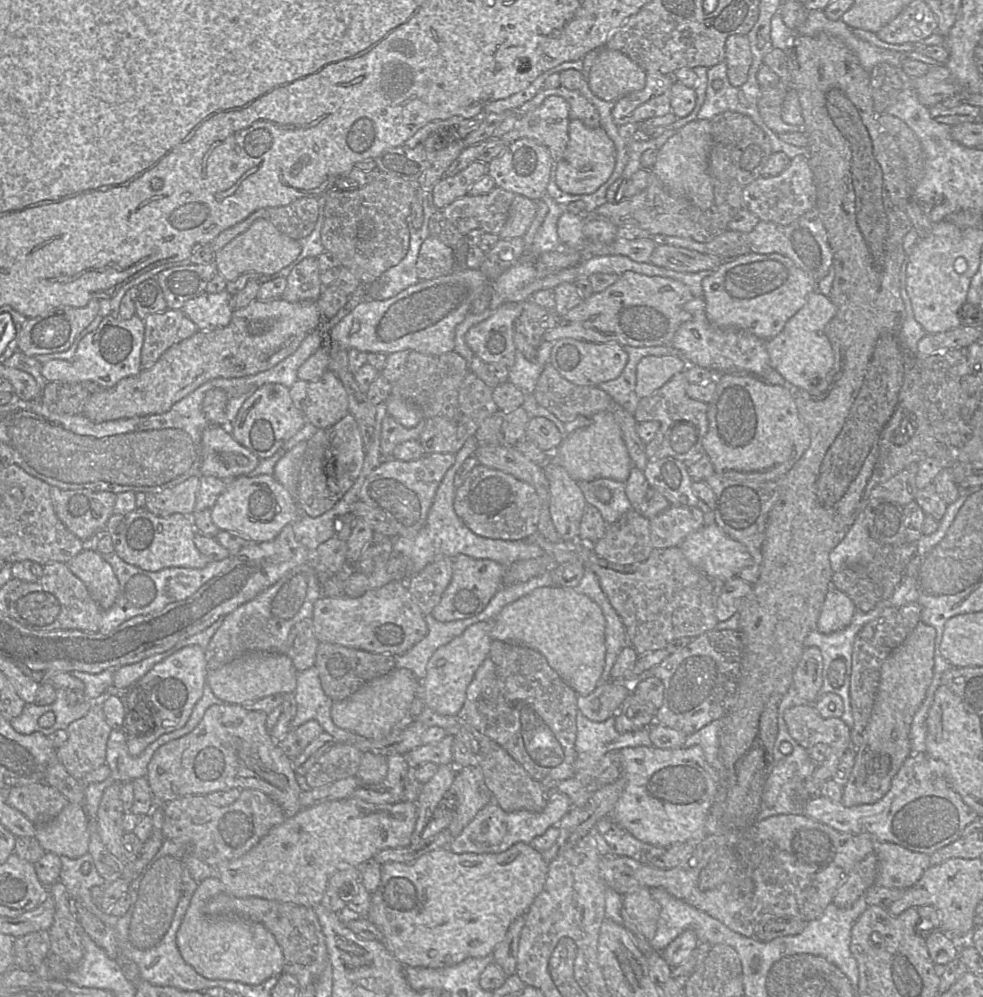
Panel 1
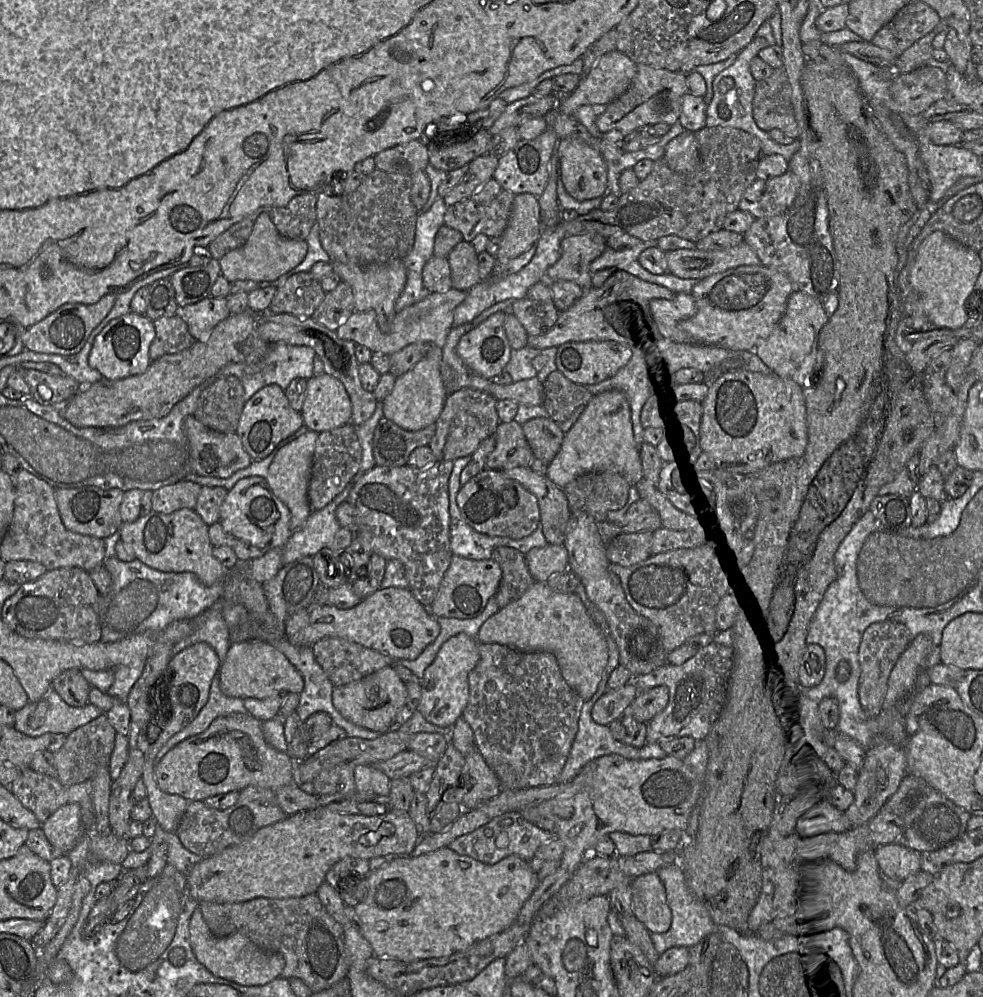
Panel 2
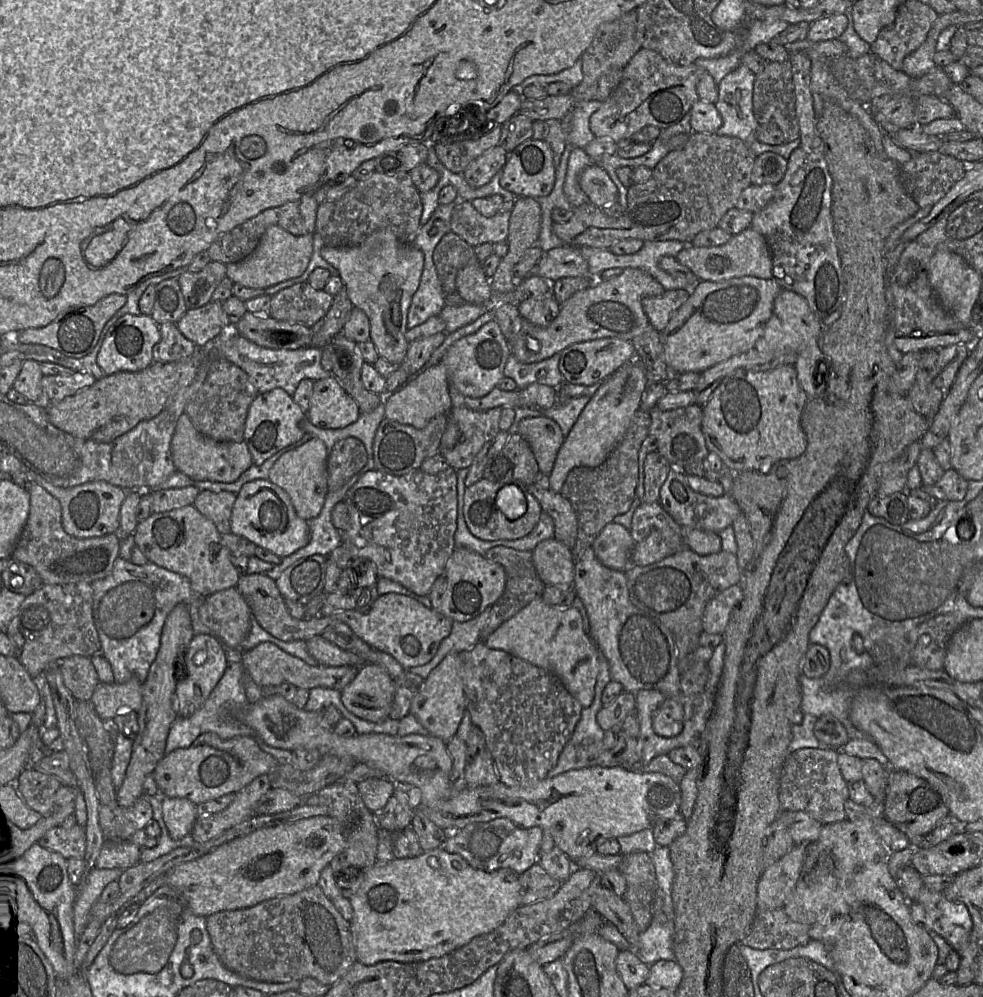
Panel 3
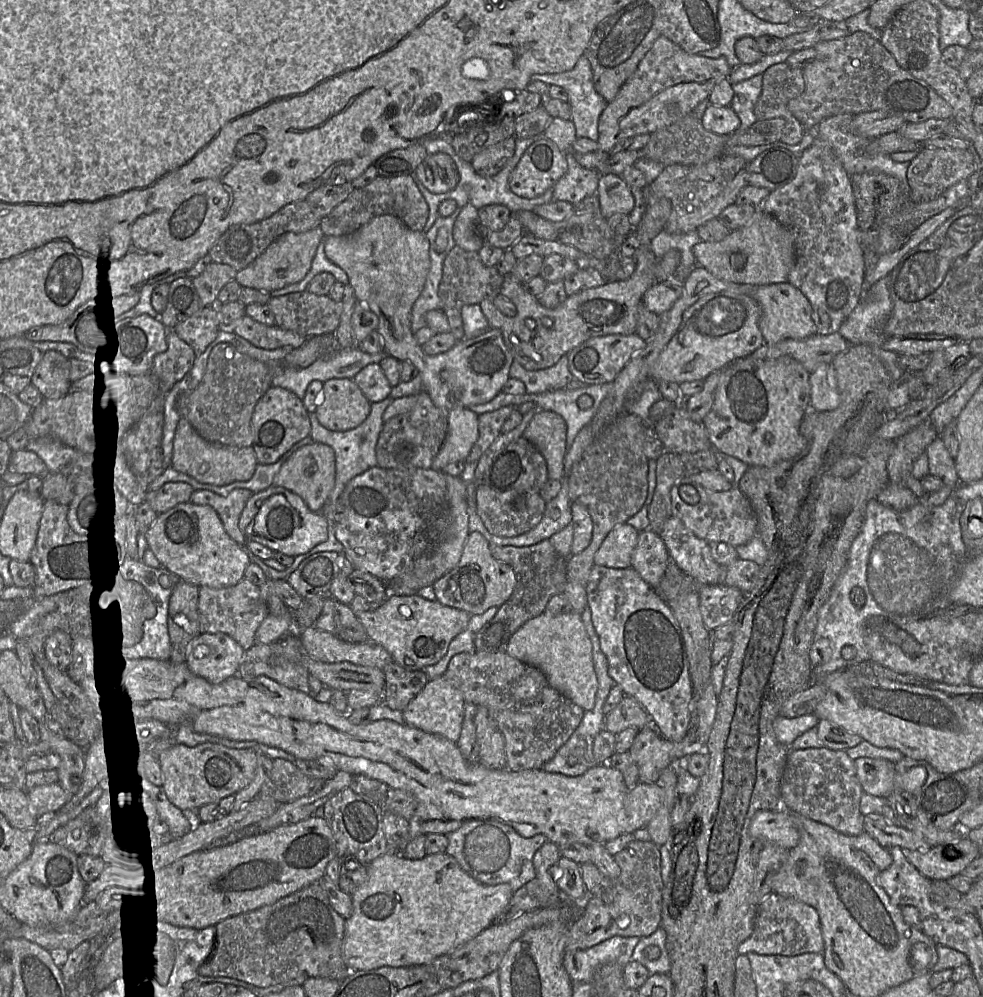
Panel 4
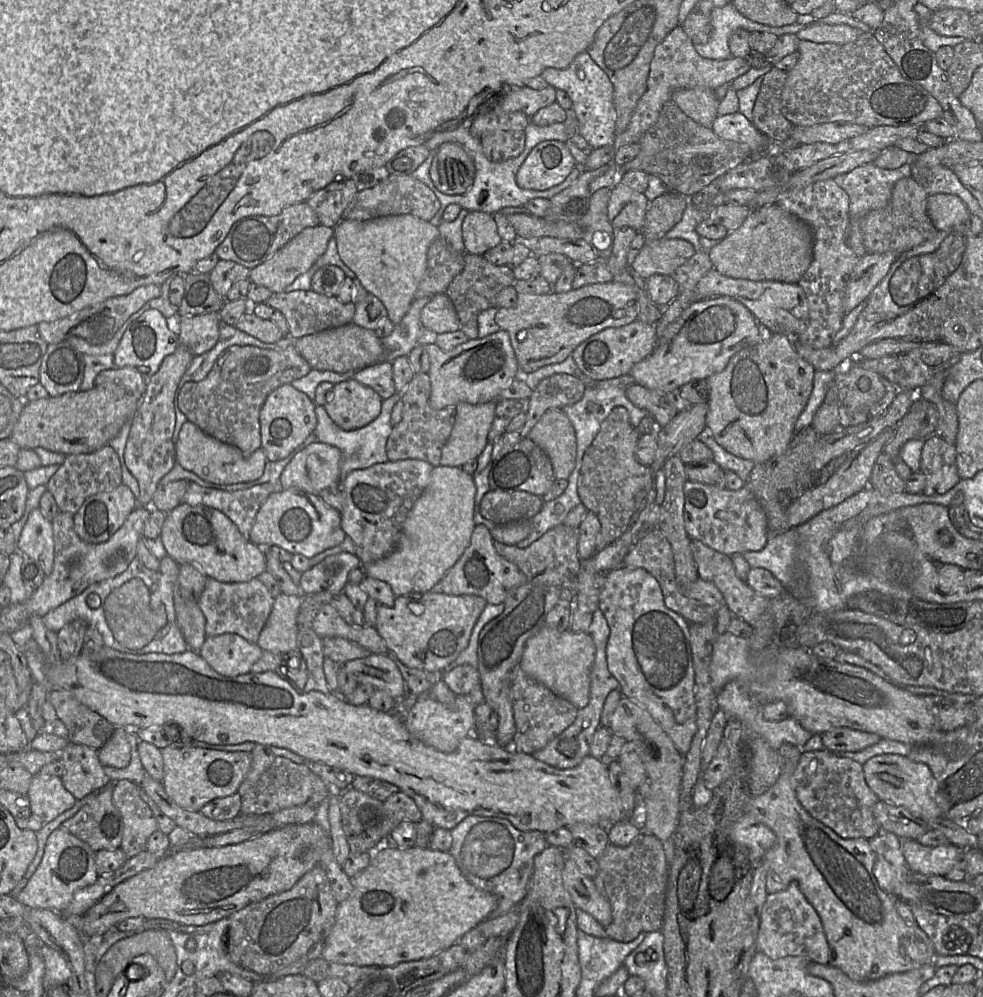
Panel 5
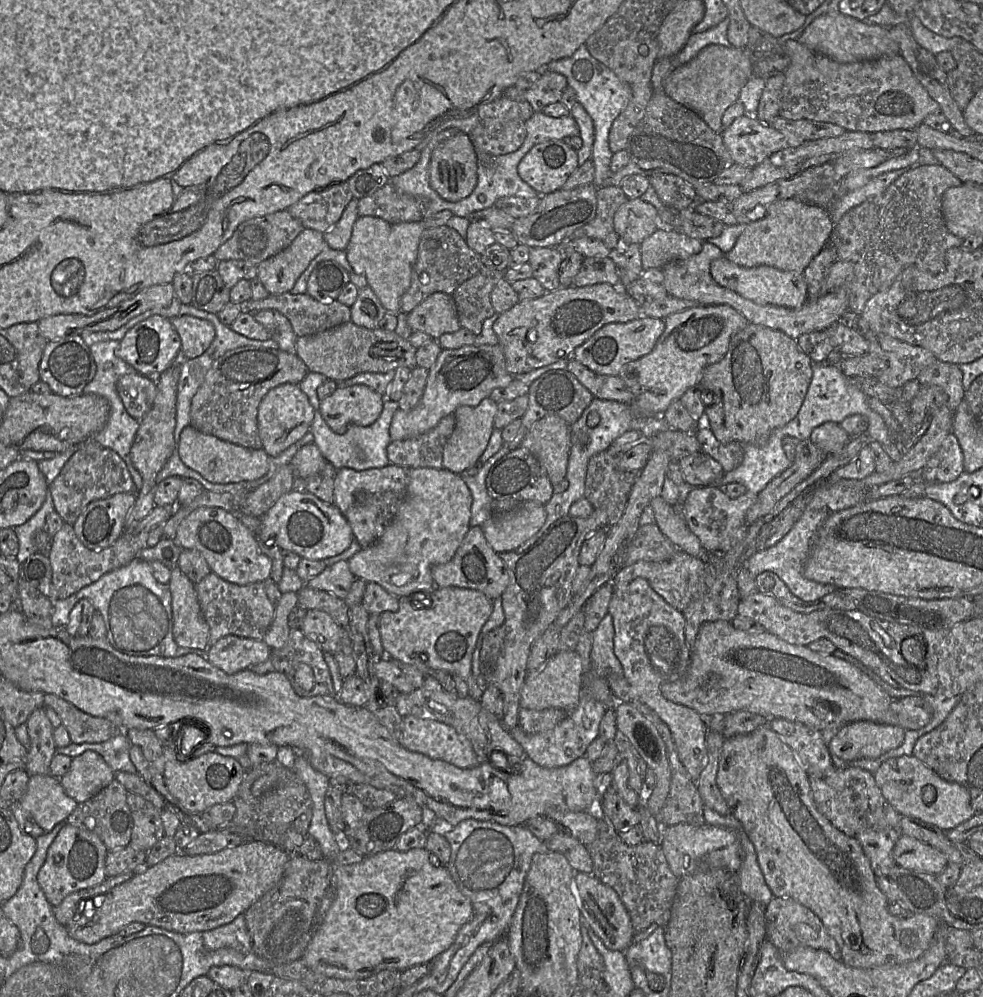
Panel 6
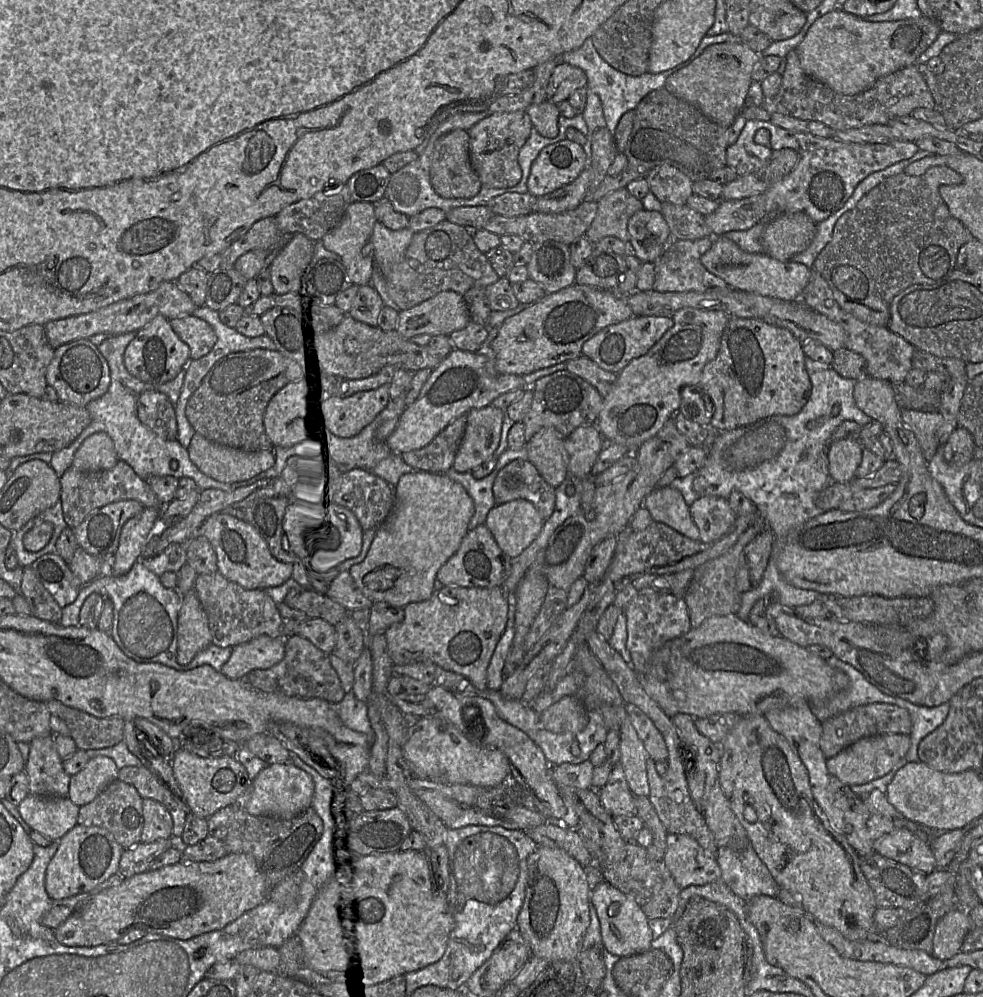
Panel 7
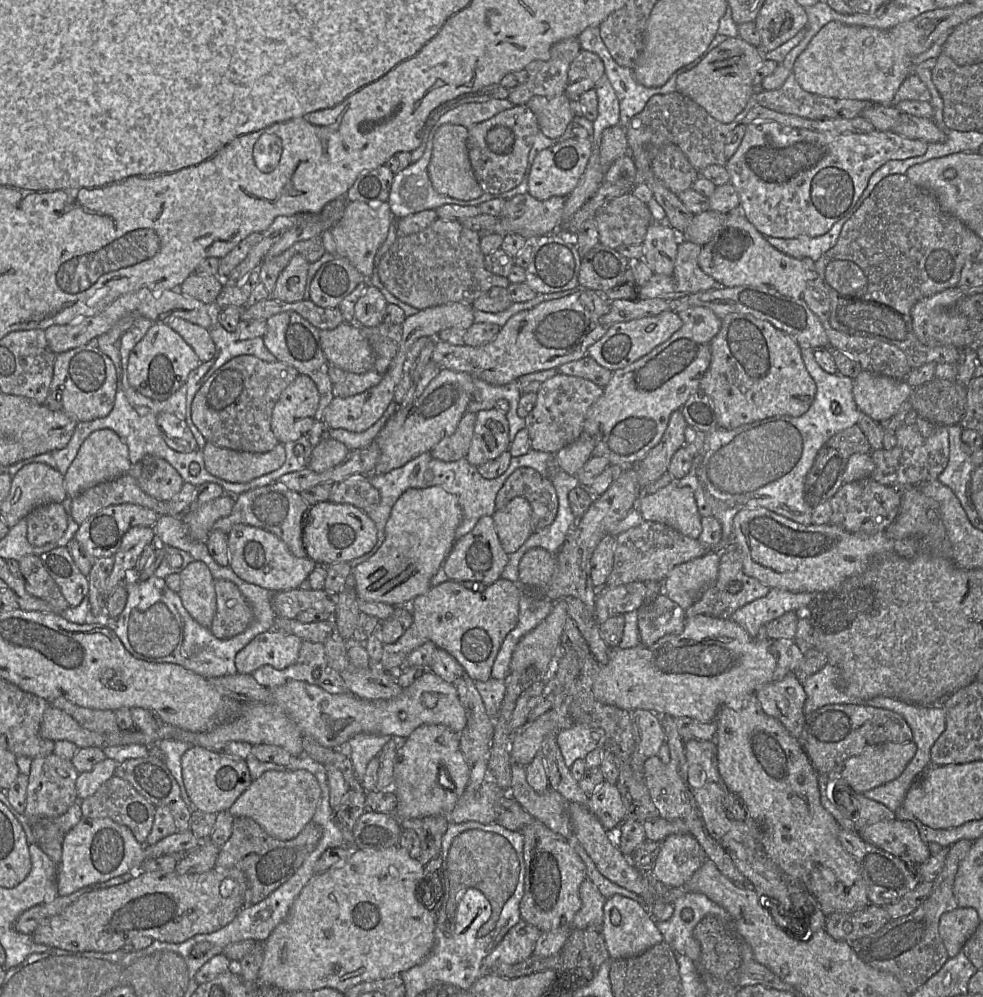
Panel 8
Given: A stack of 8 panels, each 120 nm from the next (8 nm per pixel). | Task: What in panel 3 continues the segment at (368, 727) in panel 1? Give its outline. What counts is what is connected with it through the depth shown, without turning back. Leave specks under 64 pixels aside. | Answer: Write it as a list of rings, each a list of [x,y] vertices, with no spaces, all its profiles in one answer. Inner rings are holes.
[[[366,663],[359,667],[355,678],[340,693],[349,712],[358,718],[380,723],[390,715],[395,683],[384,667]]]

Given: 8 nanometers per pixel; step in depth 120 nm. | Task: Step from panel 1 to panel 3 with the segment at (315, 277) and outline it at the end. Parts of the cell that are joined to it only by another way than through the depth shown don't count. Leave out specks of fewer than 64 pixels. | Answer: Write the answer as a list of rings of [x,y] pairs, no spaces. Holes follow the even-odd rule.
[[[300,282],[282,289],[271,297],[270,316],[281,321],[303,324],[312,328],[329,311],[333,296],[313,288],[309,282]]]

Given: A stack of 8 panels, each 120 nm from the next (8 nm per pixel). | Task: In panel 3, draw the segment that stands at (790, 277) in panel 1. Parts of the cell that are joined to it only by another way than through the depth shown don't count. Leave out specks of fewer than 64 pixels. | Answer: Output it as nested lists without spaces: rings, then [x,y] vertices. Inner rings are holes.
[[[751,276],[727,281],[700,281],[688,301],[671,317],[662,332],[665,361],[668,367],[683,374],[702,373],[732,357],[755,349],[772,316],[774,300],[782,290],[775,279]]]

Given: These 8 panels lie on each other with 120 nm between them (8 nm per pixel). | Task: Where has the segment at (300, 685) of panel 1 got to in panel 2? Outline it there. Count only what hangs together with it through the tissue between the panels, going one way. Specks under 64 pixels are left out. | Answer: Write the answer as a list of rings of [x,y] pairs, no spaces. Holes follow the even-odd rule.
[[[286,638],[277,639],[273,645],[279,651],[281,651],[288,660],[295,666],[300,672],[304,680],[304,686],[299,693],[299,703],[296,707],[296,711],[300,720],[305,721],[310,715],[315,712],[323,711],[328,713],[333,724],[343,728],[346,731],[347,737],[358,737],[363,739],[375,739],[381,736],[383,733],[369,730],[360,726],[357,726],[341,716],[341,714],[335,709],[332,702],[332,693],[334,685],[329,680],[322,667],[316,661],[312,646],[297,646],[291,644]]]

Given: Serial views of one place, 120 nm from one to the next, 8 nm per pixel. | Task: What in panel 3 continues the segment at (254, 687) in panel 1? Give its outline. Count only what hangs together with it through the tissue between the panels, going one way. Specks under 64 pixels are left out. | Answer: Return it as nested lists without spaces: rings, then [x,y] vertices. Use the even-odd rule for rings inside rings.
[[[270,642],[260,643],[251,650],[243,651],[242,665],[246,675],[259,686],[277,686],[282,683],[290,683],[297,688],[307,690],[325,687],[341,691],[355,678],[359,670],[359,667],[355,666],[312,666]]]

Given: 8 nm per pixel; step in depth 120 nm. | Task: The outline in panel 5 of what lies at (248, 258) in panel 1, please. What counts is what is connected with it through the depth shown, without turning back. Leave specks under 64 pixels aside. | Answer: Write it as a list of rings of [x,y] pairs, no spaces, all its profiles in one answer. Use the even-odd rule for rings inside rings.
[[[317,225],[303,229],[287,244],[279,249],[271,258],[250,270],[249,280],[257,285],[265,286],[273,293],[284,292],[287,286],[303,273],[326,251],[328,241],[333,237],[333,228]]]

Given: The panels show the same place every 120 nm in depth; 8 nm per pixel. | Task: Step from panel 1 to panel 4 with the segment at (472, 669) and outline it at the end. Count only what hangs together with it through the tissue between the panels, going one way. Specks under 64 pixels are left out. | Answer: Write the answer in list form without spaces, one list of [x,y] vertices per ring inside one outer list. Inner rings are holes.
[[[442,675],[429,680],[418,695],[409,702],[402,711],[403,720],[405,724],[456,743],[464,721],[464,703],[462,693]]]

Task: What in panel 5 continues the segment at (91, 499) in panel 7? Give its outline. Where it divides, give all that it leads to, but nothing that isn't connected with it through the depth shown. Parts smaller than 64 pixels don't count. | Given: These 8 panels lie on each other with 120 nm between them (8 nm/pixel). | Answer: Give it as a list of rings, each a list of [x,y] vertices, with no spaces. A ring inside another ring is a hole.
[[[105,445],[92,453],[66,456],[56,473],[46,484],[59,510],[74,515],[85,500],[102,492],[112,491],[122,484],[122,468],[116,452]]]

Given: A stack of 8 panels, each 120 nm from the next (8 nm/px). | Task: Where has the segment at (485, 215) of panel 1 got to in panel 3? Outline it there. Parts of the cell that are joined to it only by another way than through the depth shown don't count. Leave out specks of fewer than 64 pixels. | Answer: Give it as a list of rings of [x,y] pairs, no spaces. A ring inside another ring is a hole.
[[[458,200],[451,213],[451,231],[473,247],[506,242],[514,201],[504,201],[492,217],[479,213],[470,201]]]

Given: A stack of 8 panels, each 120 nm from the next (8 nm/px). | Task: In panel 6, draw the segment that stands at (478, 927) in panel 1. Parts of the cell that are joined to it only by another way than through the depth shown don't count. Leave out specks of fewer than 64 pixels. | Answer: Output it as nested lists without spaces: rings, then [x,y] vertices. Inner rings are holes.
[[[425,848],[405,852],[386,850],[352,865],[333,866],[334,898],[302,957],[314,972],[343,980],[367,979],[383,970],[404,971],[429,964],[448,950],[459,930],[473,916],[473,906],[458,888],[445,865],[438,864]]]

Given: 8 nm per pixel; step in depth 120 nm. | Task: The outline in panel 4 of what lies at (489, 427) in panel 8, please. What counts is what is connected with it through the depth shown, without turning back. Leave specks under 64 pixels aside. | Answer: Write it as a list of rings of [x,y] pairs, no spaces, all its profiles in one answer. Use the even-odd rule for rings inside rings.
[[[469,408],[449,411],[446,438],[434,458],[432,469],[442,471],[449,463],[467,459],[479,436],[478,416]]]

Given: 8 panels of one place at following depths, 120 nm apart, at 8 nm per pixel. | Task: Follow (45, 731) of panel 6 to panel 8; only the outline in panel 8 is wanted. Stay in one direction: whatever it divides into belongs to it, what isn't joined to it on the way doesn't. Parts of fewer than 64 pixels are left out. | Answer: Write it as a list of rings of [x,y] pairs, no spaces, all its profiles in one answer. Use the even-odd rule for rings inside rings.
[[[54,753],[44,757],[32,759],[26,794],[26,808],[24,815],[31,822],[41,818],[56,818],[64,814],[78,801],[76,794],[76,780],[79,773],[71,761],[60,758]]]

